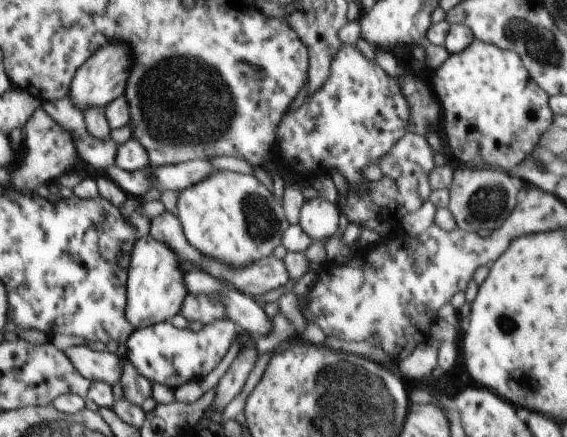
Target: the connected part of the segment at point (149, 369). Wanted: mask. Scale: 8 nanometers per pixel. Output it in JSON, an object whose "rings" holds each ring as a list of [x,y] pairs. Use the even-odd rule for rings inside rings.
{"rings":[[[233,320],[215,321],[197,332],[178,329],[171,321],[159,322],[129,335],[125,357],[151,383],[166,385],[174,390],[196,377],[211,373],[225,357],[231,343],[237,340],[238,333],[239,327]]]}

